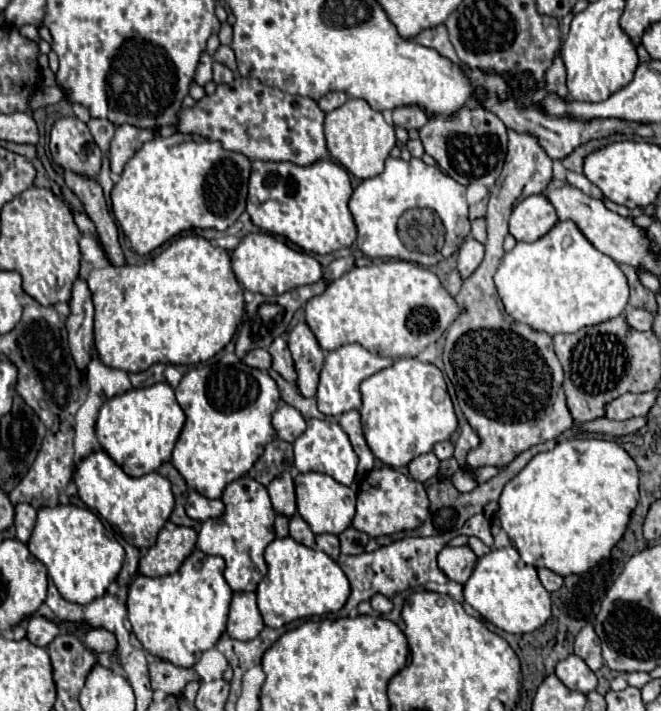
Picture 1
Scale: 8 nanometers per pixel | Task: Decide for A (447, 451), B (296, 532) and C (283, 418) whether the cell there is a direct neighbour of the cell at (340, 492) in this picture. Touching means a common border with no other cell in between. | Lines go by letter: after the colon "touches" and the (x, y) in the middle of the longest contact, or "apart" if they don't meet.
A: apart
B: touches (306, 523)
C: apart

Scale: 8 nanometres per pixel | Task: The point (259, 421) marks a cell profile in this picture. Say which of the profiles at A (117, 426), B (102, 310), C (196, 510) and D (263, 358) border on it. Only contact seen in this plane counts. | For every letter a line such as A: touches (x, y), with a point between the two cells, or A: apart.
A: touches (183, 424)
B: touches (197, 364)
C: touches (204, 495)
D: touches (253, 366)

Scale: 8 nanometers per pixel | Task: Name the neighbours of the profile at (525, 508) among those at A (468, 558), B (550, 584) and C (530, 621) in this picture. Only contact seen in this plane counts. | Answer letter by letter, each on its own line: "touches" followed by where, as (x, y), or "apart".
A: apart
B: touches (550, 570)
C: touches (520, 558)

